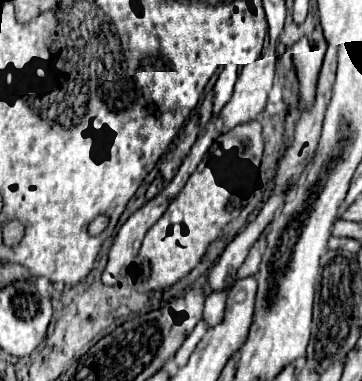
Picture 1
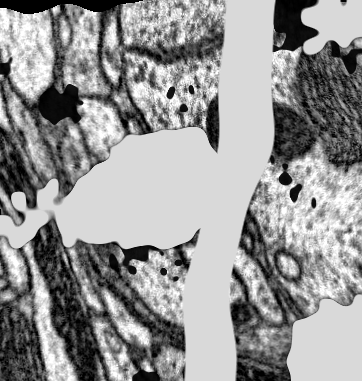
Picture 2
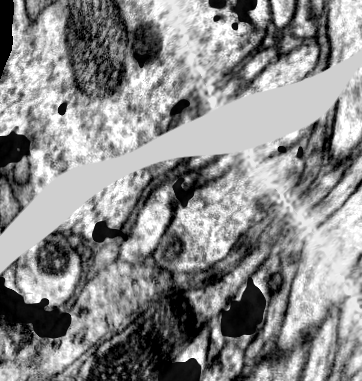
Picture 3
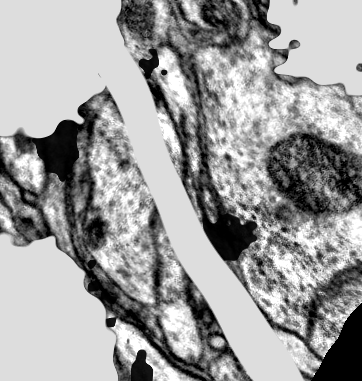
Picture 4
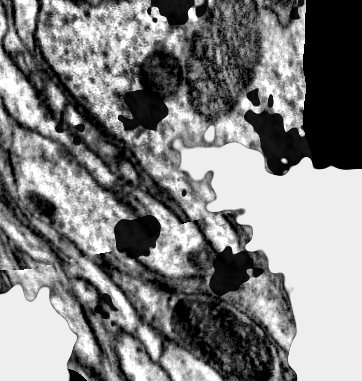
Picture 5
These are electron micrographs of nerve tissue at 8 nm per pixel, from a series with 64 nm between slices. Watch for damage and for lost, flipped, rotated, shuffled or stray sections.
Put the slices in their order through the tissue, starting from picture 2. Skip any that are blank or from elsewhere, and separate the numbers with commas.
2, 1, 5, 3, 4

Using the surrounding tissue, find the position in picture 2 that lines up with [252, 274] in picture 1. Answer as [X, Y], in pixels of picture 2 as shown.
[97, 323]

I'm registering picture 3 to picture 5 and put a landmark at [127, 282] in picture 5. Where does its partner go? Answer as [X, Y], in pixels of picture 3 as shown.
[235, 278]

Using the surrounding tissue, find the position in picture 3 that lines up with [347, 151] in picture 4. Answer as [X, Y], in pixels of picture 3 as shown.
[71, 50]

